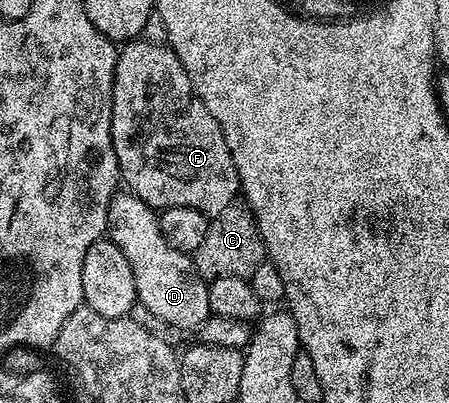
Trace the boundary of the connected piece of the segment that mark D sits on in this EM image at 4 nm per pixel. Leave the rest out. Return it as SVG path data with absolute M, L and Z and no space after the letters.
M129 191L115 193L108 207L108 239L120 247L136 283L137 304L148 307L152 315L164 319L171 329L201 330L210 316L210 290L198 274L191 254L181 253L164 239L159 214Z

